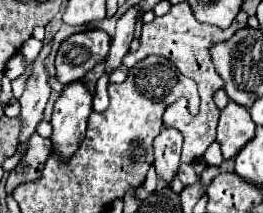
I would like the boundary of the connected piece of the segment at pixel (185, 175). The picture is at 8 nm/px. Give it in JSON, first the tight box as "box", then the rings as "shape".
{"box":[178,164,198,186],"shape":[[[180,164],[178,178],[182,180],[184,186],[190,186],[190,184],[196,184],[198,182],[198,176],[196,176],[196,172],[194,172],[194,168],[190,164]]]}

